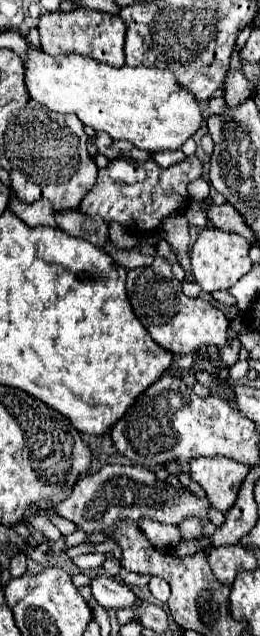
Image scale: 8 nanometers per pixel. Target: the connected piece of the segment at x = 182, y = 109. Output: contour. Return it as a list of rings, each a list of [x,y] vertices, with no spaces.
[[[21,33],[25,43],[27,43],[27,59],[23,61],[25,65],[25,83],[29,95],[45,105],[49,111],[57,113],[75,113],[79,121],[95,131],[105,131],[111,135],[115,141],[131,141],[135,147],[145,149],[149,153],[157,151],[175,151],[181,149],[181,145],[201,127],[203,115],[201,109],[193,97],[191,91],[181,87],[173,73],[169,69],[157,69],[157,67],[109,67],[97,61],[91,61],[89,57],[79,57],[79,53],[65,53],[65,55],[49,55],[43,53],[43,49],[33,47],[27,41],[27,35]]]

